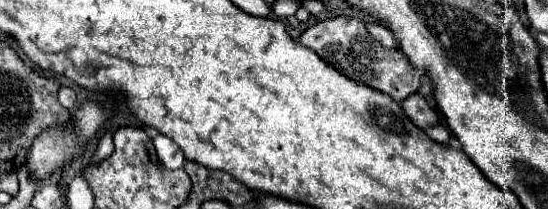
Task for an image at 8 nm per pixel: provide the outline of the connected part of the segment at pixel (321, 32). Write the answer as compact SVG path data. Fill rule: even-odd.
M334 17L334 19L320 21L312 27L308 27L300 35L300 43L306 45L308 49L316 51L322 59L326 59L330 65L340 69L346 77L350 77L358 83L370 85L372 89L384 91L398 103L418 91L420 79L424 75L424 71L410 67L410 63L402 55L402 51L398 51L398 49L386 51L382 45L378 45L378 41L374 41L372 35L368 33L364 21L356 19L356 17Z

